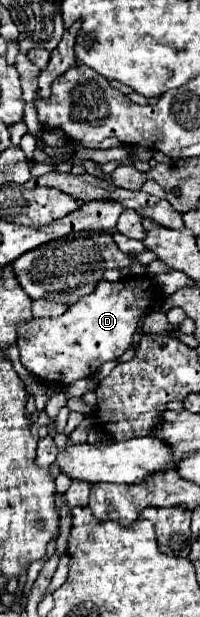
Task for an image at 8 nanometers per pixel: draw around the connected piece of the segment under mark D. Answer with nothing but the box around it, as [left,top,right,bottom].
[18,280,156,384]

